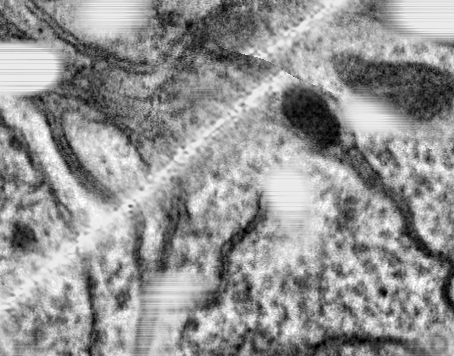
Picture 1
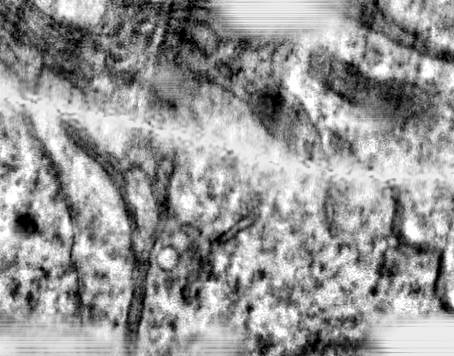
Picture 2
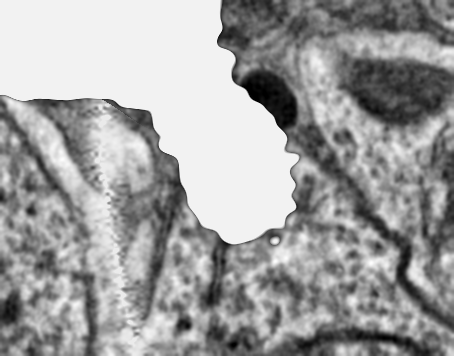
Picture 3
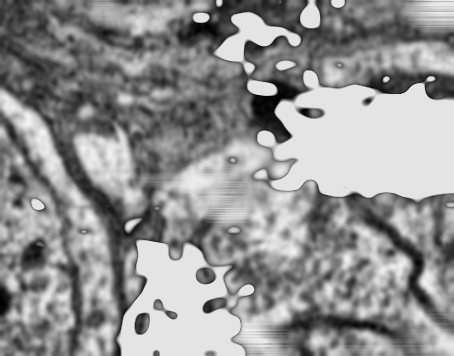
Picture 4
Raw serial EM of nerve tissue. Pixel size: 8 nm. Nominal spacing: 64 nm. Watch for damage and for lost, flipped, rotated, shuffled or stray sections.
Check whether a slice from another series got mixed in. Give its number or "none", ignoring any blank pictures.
none

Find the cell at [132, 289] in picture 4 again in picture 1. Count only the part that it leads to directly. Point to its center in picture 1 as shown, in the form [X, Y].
[153, 240]

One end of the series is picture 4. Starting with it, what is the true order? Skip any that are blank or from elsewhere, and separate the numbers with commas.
4, 3, 1, 2

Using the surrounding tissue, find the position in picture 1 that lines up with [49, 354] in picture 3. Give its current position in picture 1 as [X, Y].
[52, 336]

